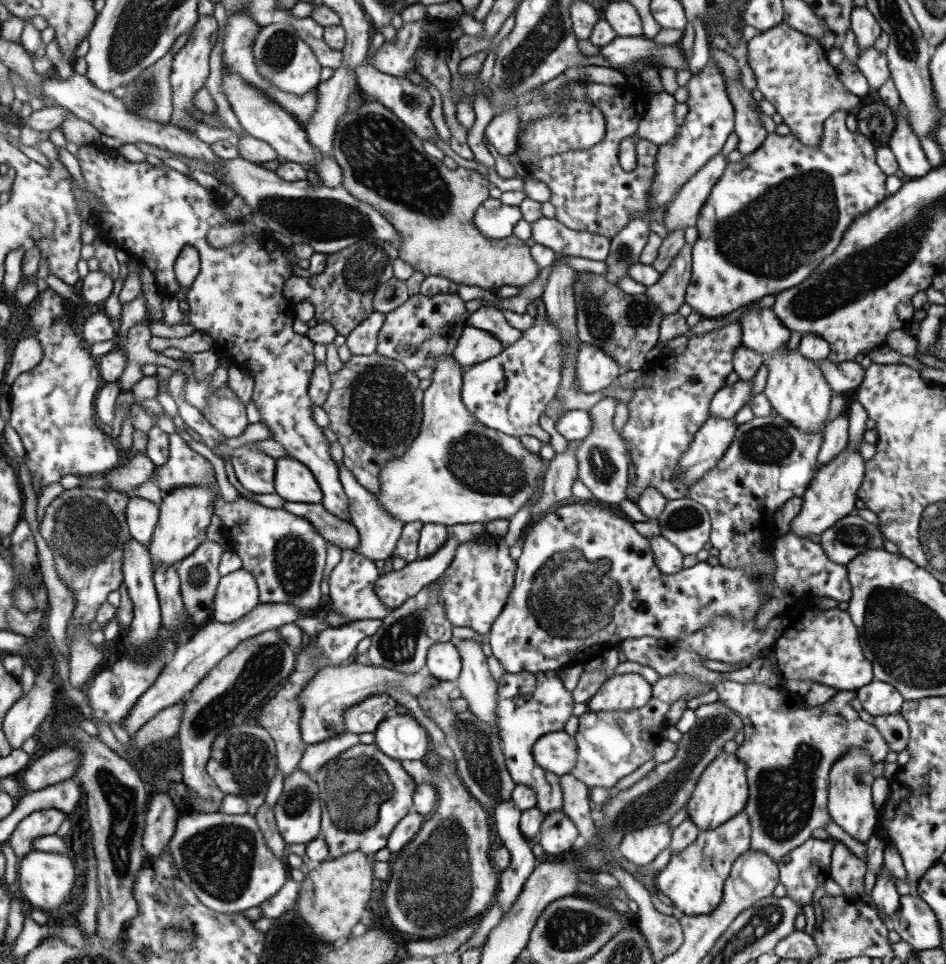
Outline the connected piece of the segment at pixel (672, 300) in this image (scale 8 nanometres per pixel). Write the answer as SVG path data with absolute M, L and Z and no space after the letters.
M683 243L681 250L669 263L669 267L660 275L655 284L648 286L645 296L653 300L653 304L661 310L661 316L677 313L677 309L685 300L685 289L691 276L690 252L692 246Z

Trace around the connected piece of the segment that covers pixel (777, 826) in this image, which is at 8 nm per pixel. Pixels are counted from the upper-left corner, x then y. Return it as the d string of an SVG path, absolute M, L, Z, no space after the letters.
M725 680L715 684L717 701L741 718L743 741L734 751L734 755L745 763L748 798L743 811L749 815L751 825L750 848L761 851L771 860L777 861L789 850L796 848L811 838L815 828L825 828L831 816L827 810L828 772L831 764L845 756L851 748L867 750L871 762L882 762L889 752L887 742L871 723L864 722L852 710L849 701L853 692L837 692L824 704L806 706L804 697L785 689L774 689L762 683L744 683Z

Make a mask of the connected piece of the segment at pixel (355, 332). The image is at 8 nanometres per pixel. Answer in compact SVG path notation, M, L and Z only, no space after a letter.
M371 312L345 337L345 346L351 355L367 356L376 352L377 335L385 319L381 312Z

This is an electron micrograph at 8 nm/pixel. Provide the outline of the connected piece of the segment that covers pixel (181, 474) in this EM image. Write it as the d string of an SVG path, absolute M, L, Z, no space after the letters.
M177 433L167 434L167 443L169 443L167 461L160 465L154 465L154 469L157 470L155 486L159 488L162 496L171 492L173 488L179 488L179 486L185 486L185 484L187 486L209 486L209 484L213 484L217 488L213 467L211 467L209 461L189 448Z

